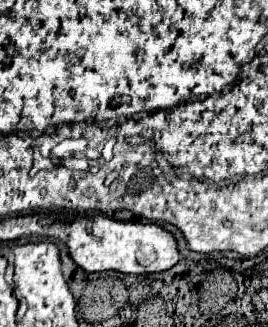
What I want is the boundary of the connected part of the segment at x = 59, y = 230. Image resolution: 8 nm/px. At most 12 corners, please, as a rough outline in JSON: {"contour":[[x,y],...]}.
{"contour":[[58,216],[62,240],[86,272],[148,274],[180,260],[160,224]]}

